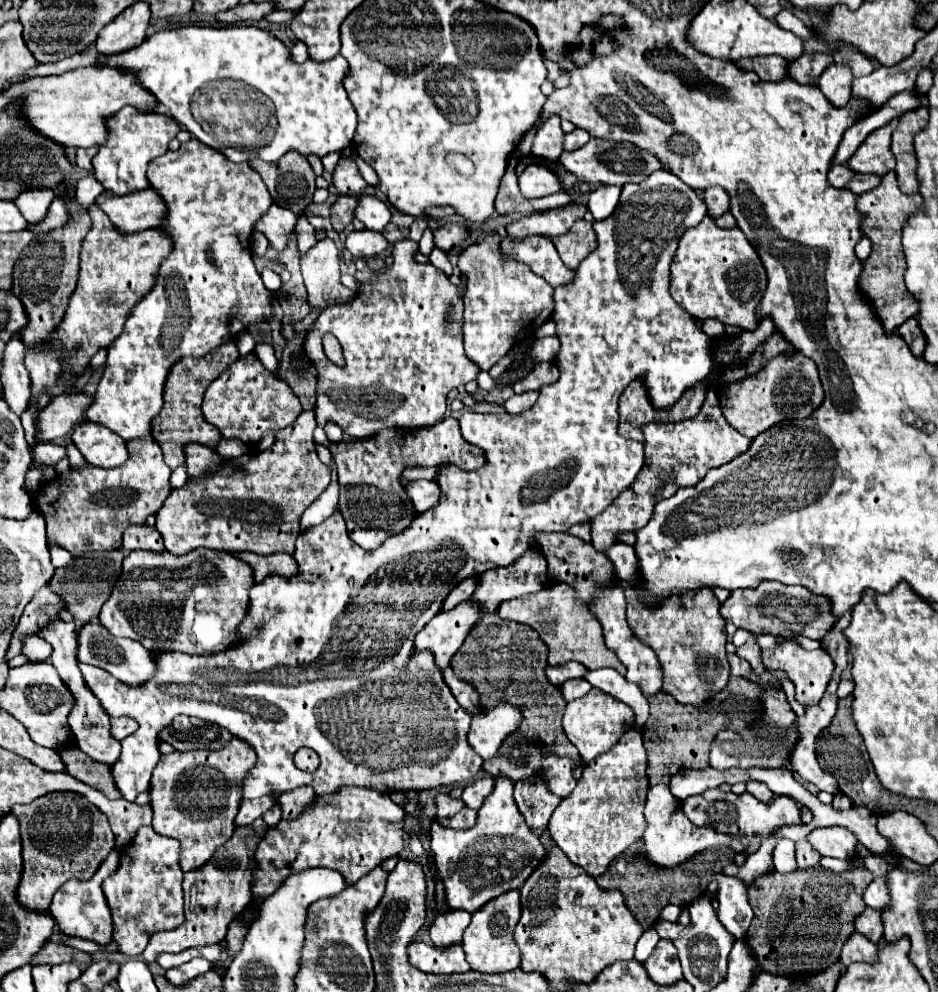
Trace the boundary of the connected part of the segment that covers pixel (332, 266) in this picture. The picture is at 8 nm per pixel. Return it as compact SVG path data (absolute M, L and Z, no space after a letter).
M321 240L301 256L301 272L311 306L327 308L347 304L353 298L353 292L341 284L339 260L339 248L333 240Z

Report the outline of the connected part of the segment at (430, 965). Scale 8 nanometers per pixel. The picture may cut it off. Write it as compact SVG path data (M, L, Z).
M411 942L407 946L407 956L409 962L423 972L449 975L471 970L462 945L452 946L444 952L437 951L433 946L423 942Z

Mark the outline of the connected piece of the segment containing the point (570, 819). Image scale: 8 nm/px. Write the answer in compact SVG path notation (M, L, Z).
M633 728L607 754L601 754L599 758L591 760L585 766L583 776L577 782L575 790L567 798L563 798L563 802L557 806L557 810L553 812L553 816L549 820L547 830L555 838L557 846L567 854L567 858L571 862L581 866L587 874L591 874L595 878L601 876L617 856L627 852L643 836L643 832L647 828L645 814L643 814L643 810L645 810L645 794L647 794L647 788L649 788L645 766L647 766L647 756L645 756L643 738Z

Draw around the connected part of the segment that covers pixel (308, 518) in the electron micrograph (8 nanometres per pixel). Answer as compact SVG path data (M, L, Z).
M331 482L327 486L327 490L305 510L305 514L301 518L301 530L329 518L337 510L337 500L339 500L339 484Z

